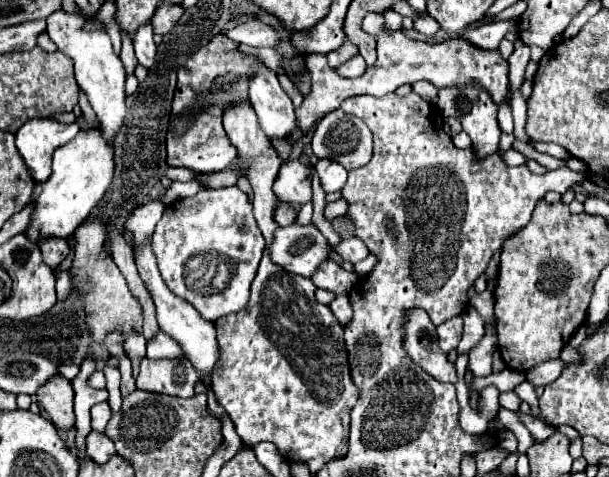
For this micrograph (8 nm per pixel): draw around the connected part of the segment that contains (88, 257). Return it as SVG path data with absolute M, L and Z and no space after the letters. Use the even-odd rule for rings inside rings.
M88 216L74 232L74 258L72 258L72 268L68 270L70 278L74 280L76 290L82 292L84 296L84 312L86 312L86 326L94 342L104 342L104 338L120 330L122 340L126 342L128 336L142 334L142 304L138 298L130 292L126 278L114 264L112 256L104 252L104 238L106 238L106 226L98 220L98 216Z

